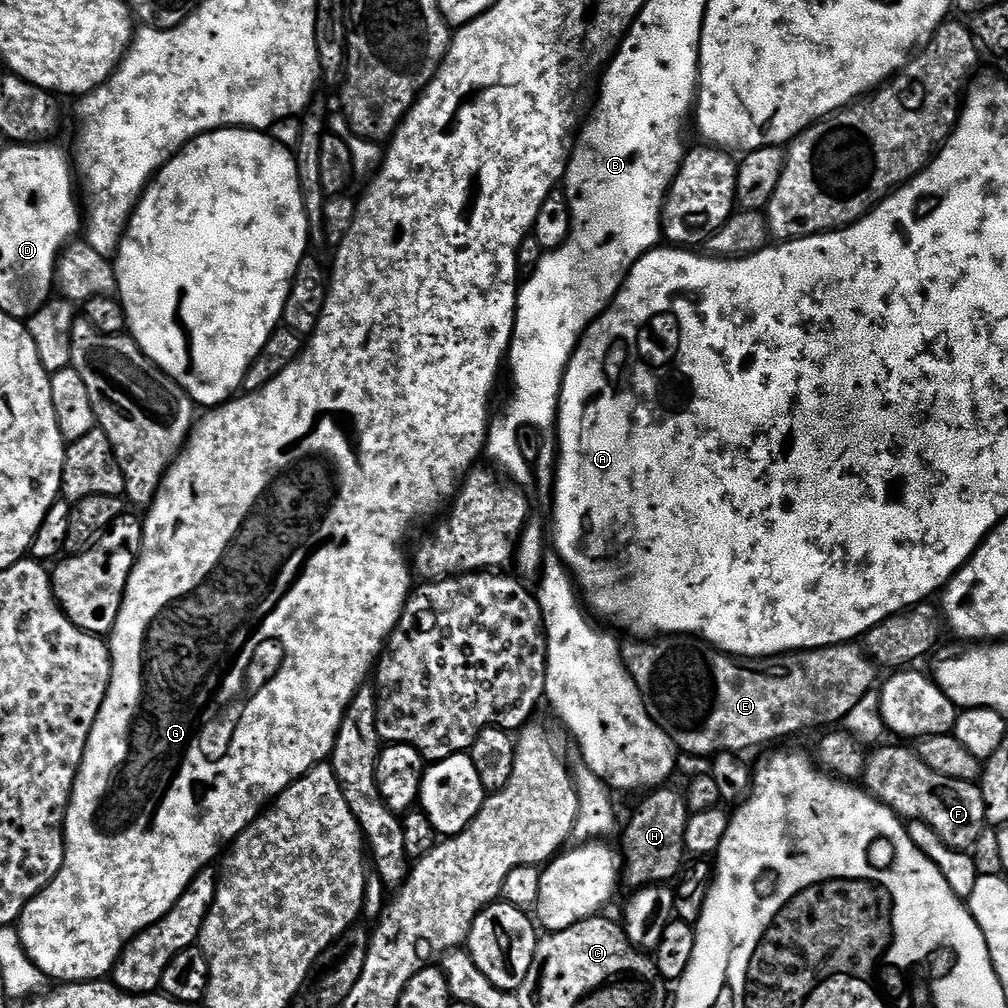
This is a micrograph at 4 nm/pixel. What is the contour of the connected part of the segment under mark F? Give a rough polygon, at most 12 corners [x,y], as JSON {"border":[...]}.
{"border":[[877,747],[863,787],[952,848],[986,828],[971,780],[946,778],[911,747]]}

